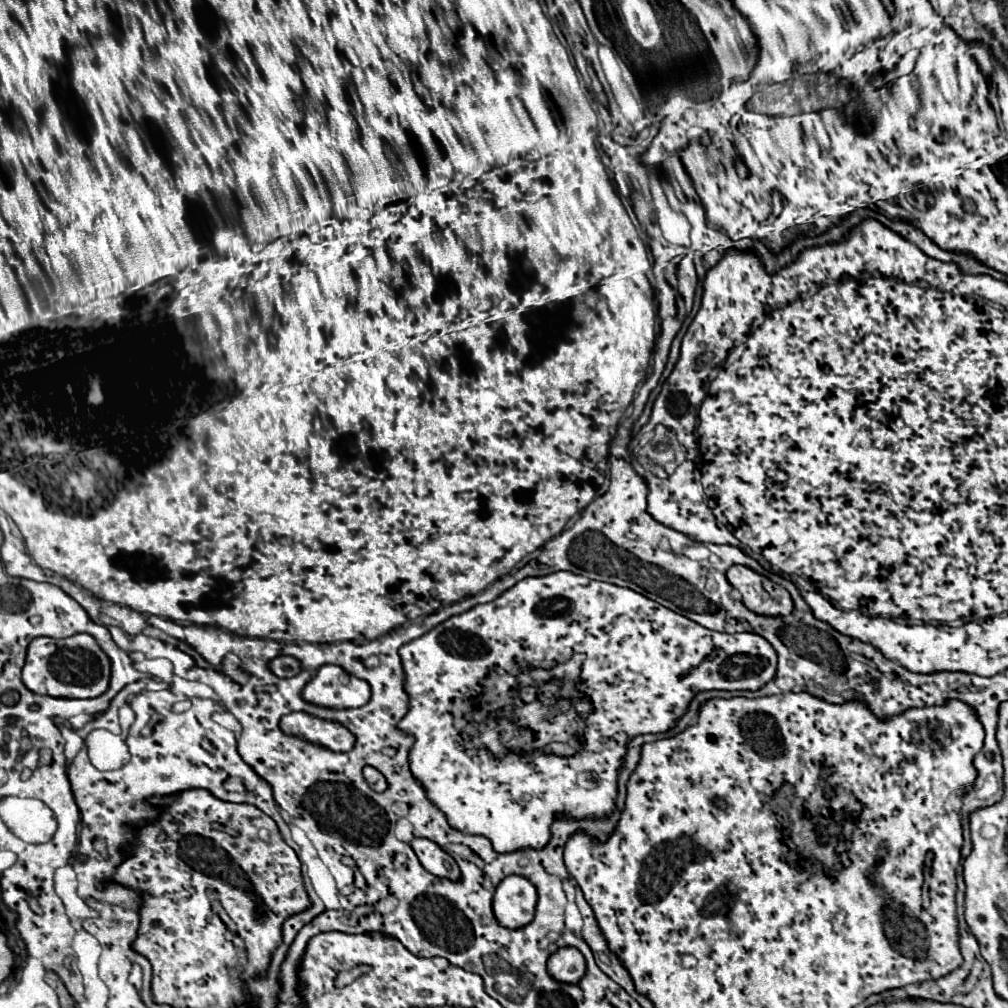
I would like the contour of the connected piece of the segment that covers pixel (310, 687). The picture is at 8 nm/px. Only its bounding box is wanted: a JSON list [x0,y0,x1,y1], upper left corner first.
[303,664,371,708]

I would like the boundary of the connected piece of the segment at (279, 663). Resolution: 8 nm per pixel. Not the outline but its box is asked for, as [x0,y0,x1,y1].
[269,656,303,678]

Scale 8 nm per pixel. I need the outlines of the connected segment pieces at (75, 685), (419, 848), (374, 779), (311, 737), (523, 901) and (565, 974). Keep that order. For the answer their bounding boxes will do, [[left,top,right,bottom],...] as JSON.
[[23,634,111,698],[411,838,459,880],[363,766,389,792],[281,712,355,752],[493,874,537,928],[549,946,585,982]]

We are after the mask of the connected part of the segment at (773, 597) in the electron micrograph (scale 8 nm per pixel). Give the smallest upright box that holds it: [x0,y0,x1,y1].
[727,566,793,616]

